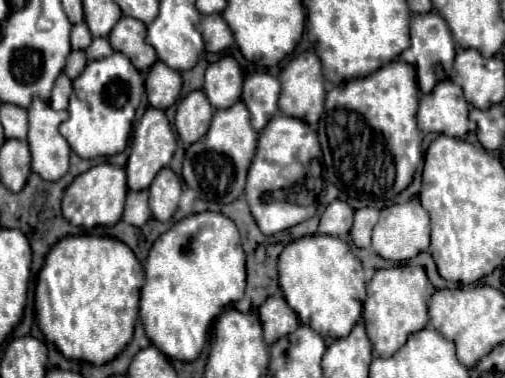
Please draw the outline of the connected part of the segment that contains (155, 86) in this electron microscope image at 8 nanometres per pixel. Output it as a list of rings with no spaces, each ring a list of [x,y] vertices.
[[[161,60],[151,66],[151,70],[145,74],[145,88],[147,88],[147,98],[153,108],[167,110],[173,106],[181,94],[181,74],[175,72],[173,68],[167,68]]]

